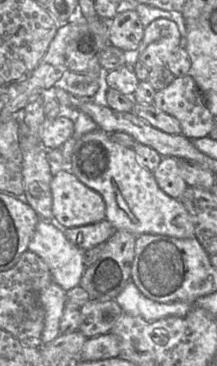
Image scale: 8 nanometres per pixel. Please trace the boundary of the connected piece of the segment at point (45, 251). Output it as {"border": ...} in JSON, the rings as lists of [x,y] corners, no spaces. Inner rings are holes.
{"border":[[[41,219],[36,225],[28,250],[38,255],[48,266],[52,280],[64,291],[80,285],[85,270],[84,250],[72,244],[64,234],[64,230],[55,223],[55,220]]]}

